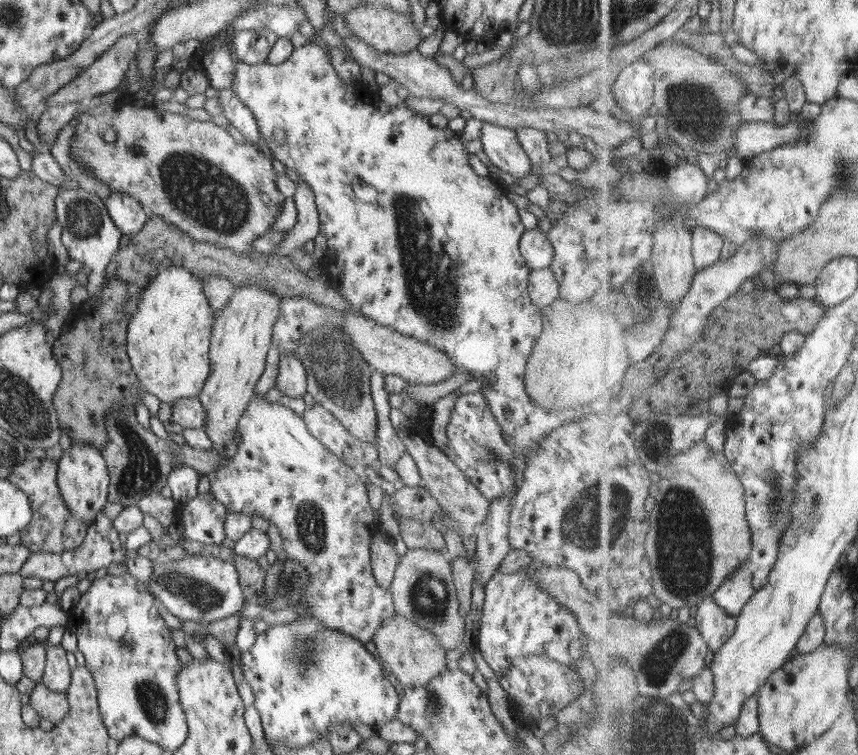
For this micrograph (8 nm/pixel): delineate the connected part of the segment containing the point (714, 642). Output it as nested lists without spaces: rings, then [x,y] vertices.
[[[714,596],[699,606],[696,616],[698,626],[708,639],[710,646],[719,651],[739,628],[738,616],[724,608]]]

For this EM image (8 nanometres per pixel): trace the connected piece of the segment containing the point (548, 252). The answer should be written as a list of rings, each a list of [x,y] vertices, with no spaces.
[[[540,227],[525,230],[519,242],[521,255],[531,270],[546,268],[553,259],[553,246]]]

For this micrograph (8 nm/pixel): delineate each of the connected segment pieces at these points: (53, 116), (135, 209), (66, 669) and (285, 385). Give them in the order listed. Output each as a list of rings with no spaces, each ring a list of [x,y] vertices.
[[[74,101],[44,111],[39,118],[37,127],[41,141],[53,144],[64,125],[68,124],[76,116],[79,103],[85,104],[85,102]]]
[[[111,191],[104,203],[108,214],[123,235],[136,234],[149,219],[140,202],[129,194]]]
[[[49,645],[45,647],[47,652],[45,669],[40,682],[50,690],[65,693],[71,683],[71,670],[66,659],[66,651],[62,645]]]
[[[280,356],[275,386],[274,388],[284,394],[283,403],[286,403],[290,398],[303,398],[307,393],[306,370],[297,356]]]

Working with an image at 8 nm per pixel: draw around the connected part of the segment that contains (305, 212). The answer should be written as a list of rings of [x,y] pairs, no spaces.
[[[300,176],[293,199],[297,208],[296,224],[289,230],[286,239],[280,243],[279,249],[268,255],[288,256],[293,250],[302,248],[308,240],[316,238],[319,232],[319,212],[314,193],[310,185]]]

